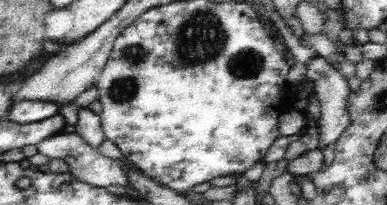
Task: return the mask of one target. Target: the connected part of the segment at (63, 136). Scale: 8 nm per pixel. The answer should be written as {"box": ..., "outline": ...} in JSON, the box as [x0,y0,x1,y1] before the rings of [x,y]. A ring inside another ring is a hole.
{"box":[37,132,132,188],"outline":[[[60,132],[56,135],[48,136],[37,144],[38,153],[48,158],[62,158],[68,164],[69,171],[82,182],[87,182],[95,187],[106,188],[107,186],[123,186],[124,188],[132,187],[128,183],[128,176],[124,173],[122,165],[117,160],[106,157],[92,148],[78,133]]]}

